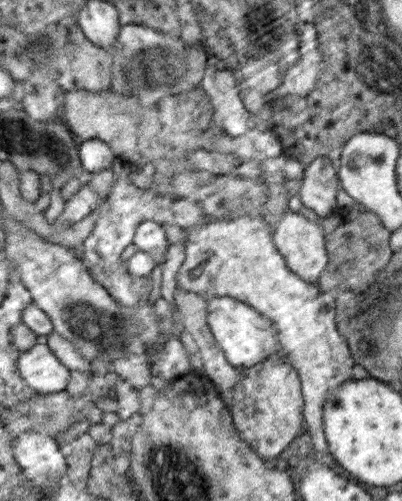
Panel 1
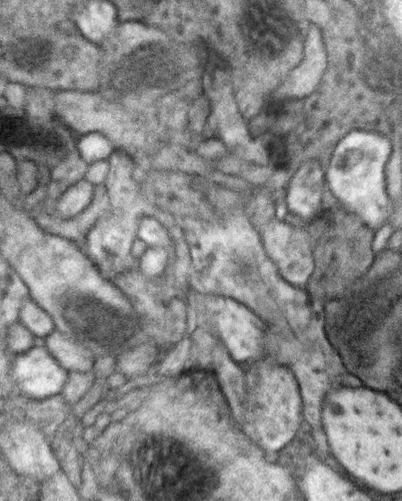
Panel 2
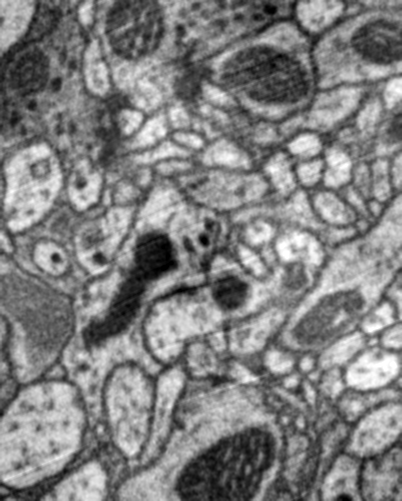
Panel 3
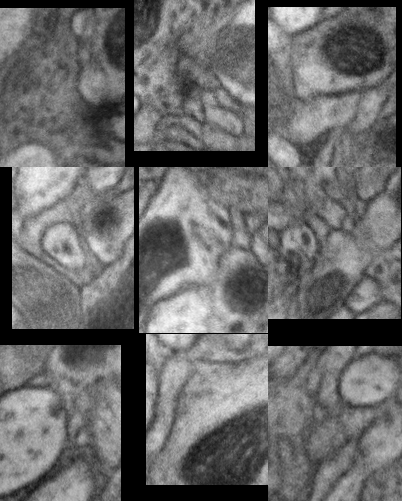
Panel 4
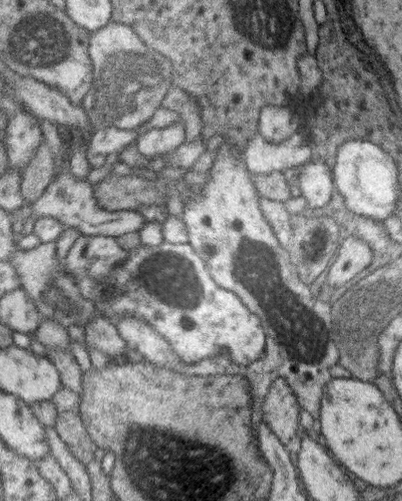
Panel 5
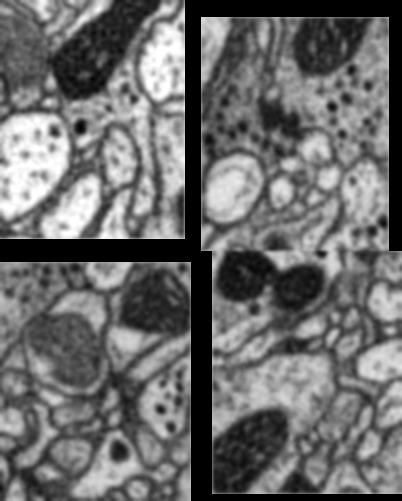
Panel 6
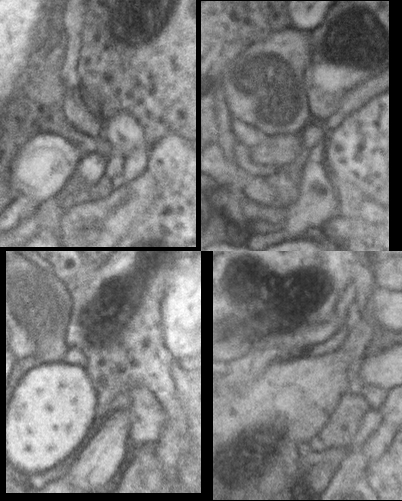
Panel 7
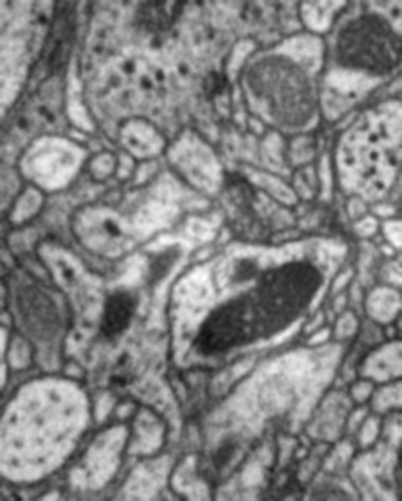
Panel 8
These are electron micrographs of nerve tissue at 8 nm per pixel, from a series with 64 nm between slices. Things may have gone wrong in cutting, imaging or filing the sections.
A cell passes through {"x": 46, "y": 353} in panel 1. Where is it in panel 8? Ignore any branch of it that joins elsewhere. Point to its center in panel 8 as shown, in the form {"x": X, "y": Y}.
{"x": 397, "y": 359}

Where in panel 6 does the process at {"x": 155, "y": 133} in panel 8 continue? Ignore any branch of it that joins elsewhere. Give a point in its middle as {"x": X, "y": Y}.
{"x": 314, "y": 147}

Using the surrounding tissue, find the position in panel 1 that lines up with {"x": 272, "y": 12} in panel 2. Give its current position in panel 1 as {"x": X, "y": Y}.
{"x": 269, "y": 13}

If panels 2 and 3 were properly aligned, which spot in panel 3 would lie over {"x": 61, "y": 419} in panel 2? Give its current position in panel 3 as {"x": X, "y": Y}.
{"x": 340, "y": 412}

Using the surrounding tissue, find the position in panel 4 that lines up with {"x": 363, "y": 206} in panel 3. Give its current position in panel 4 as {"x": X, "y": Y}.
{"x": 347, "y": 202}

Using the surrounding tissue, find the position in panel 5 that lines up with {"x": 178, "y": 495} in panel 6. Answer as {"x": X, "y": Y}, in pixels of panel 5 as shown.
{"x": 1, "y": 235}

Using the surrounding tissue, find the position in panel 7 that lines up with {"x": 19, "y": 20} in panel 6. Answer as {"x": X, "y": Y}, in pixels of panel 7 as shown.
{"x": 41, "y": 274}

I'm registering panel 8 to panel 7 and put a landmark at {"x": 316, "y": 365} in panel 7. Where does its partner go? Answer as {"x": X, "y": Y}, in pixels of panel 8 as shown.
{"x": 301, "y": 358}

